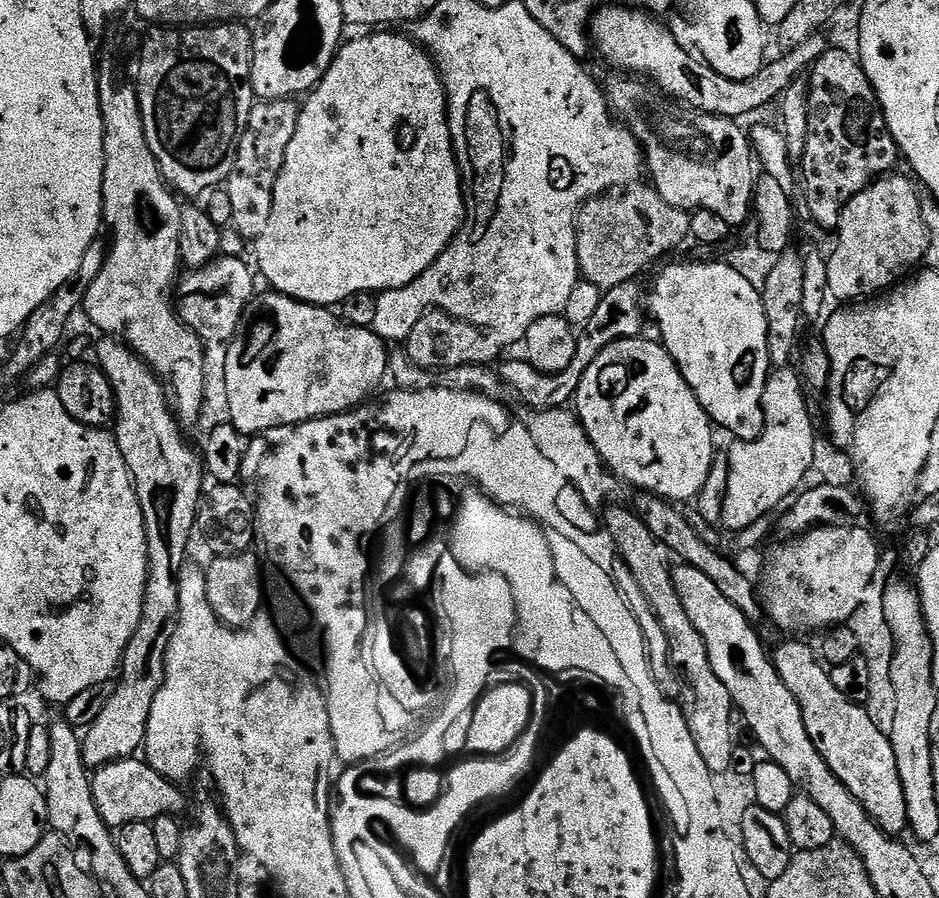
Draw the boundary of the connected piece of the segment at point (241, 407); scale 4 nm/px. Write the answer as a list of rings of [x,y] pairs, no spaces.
[[[275,290],[269,293],[264,300],[264,313],[249,330],[244,349],[230,353],[224,360],[227,419],[248,438],[264,434],[260,432],[268,432],[271,428],[288,430],[308,420],[352,412],[365,403],[373,395],[371,392],[389,375],[389,345],[371,328],[355,328],[352,324],[345,324],[335,311],[327,307],[304,304]]]

